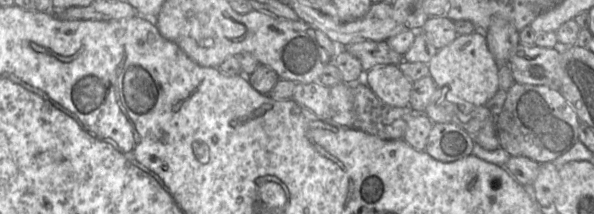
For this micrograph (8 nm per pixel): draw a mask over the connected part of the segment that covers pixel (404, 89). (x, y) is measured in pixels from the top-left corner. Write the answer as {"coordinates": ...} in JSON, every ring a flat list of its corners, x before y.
{"coordinates":[[399,65,375,66,364,74,362,81,386,104,409,106,412,81,403,74]]}

